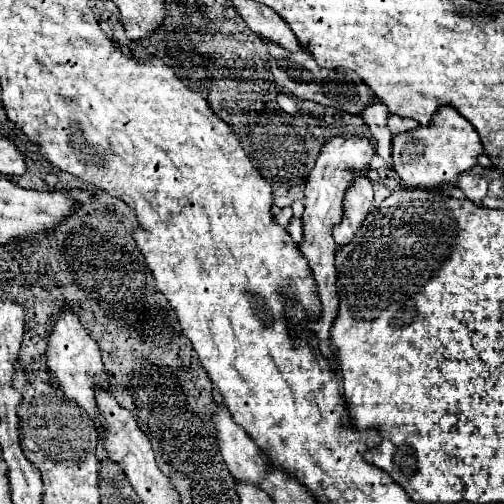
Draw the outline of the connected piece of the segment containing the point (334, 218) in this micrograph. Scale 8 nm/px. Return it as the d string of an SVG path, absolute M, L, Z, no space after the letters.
M343 133L337 137L331 137L319 151L319 157L315 161L313 171L307 177L307 185L305 185L305 213L303 213L303 223L305 223L305 237L299 245L299 251L305 255L305 259L309 261L309 267L313 271L313 277L317 281L317 291L321 297L321 305L323 305L323 313L317 321L309 323L309 329L315 331L315 335L319 337L319 349L325 353L325 357L333 359L333 351L329 347L329 329L331 329L331 321L335 319L337 313L337 291L335 291L335 265L333 265L333 257L335 257L335 241L333 241L333 229L335 225L341 223L343 219L343 197L347 193L347 189L353 185L353 179L357 175L365 175L369 171L369 161L373 157L373 145L369 139L357 135L357 133Z

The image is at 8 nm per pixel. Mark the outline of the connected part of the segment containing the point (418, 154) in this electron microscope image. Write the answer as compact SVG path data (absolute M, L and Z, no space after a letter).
M451 107L439 109L431 123L429 127L417 127L393 137L393 171L399 175L403 187L439 189L441 185L455 185L459 175L473 169L477 155L483 153L475 127Z

